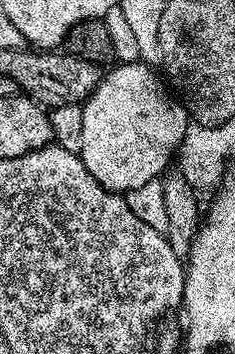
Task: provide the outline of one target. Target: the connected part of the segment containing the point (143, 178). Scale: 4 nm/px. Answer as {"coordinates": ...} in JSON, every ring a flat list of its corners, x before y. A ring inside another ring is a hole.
{"coordinates":[[122,63,103,76,95,91,82,105,82,143,80,156,84,167,105,189,125,195,128,190,157,181,167,172,166,164,175,160,186,134,188,114,185,105,168,88,151,66,143,63]]}

